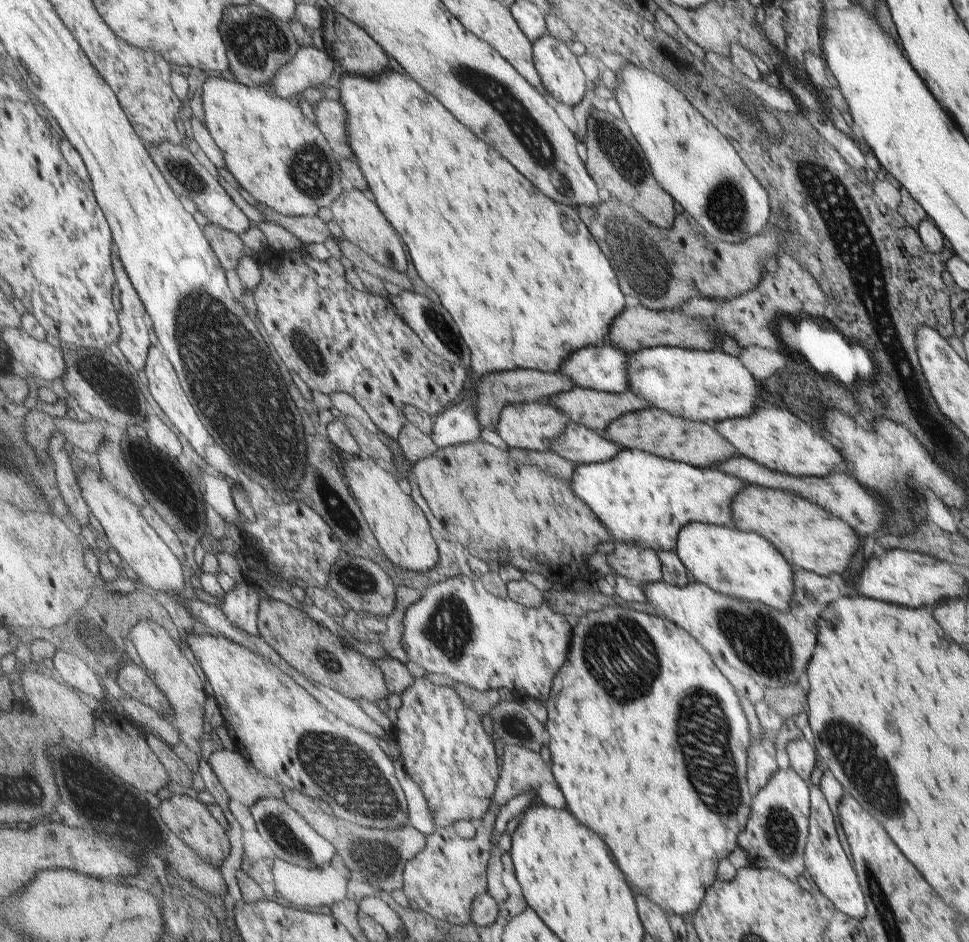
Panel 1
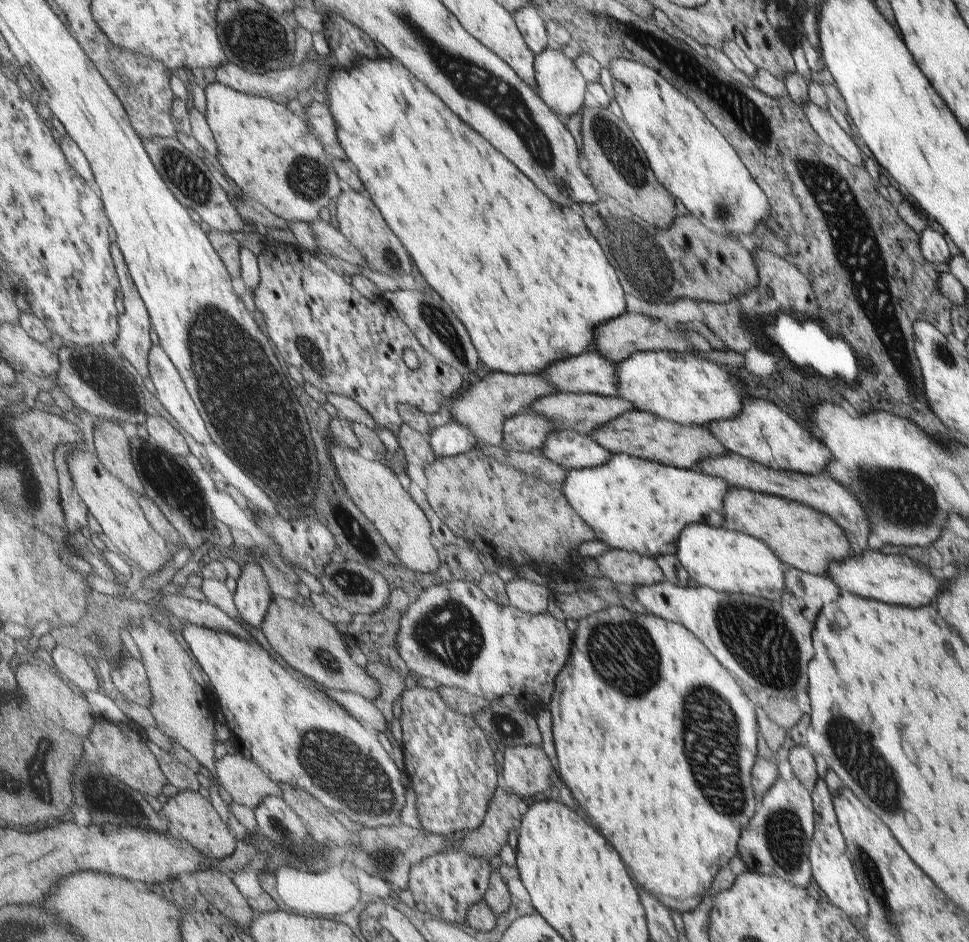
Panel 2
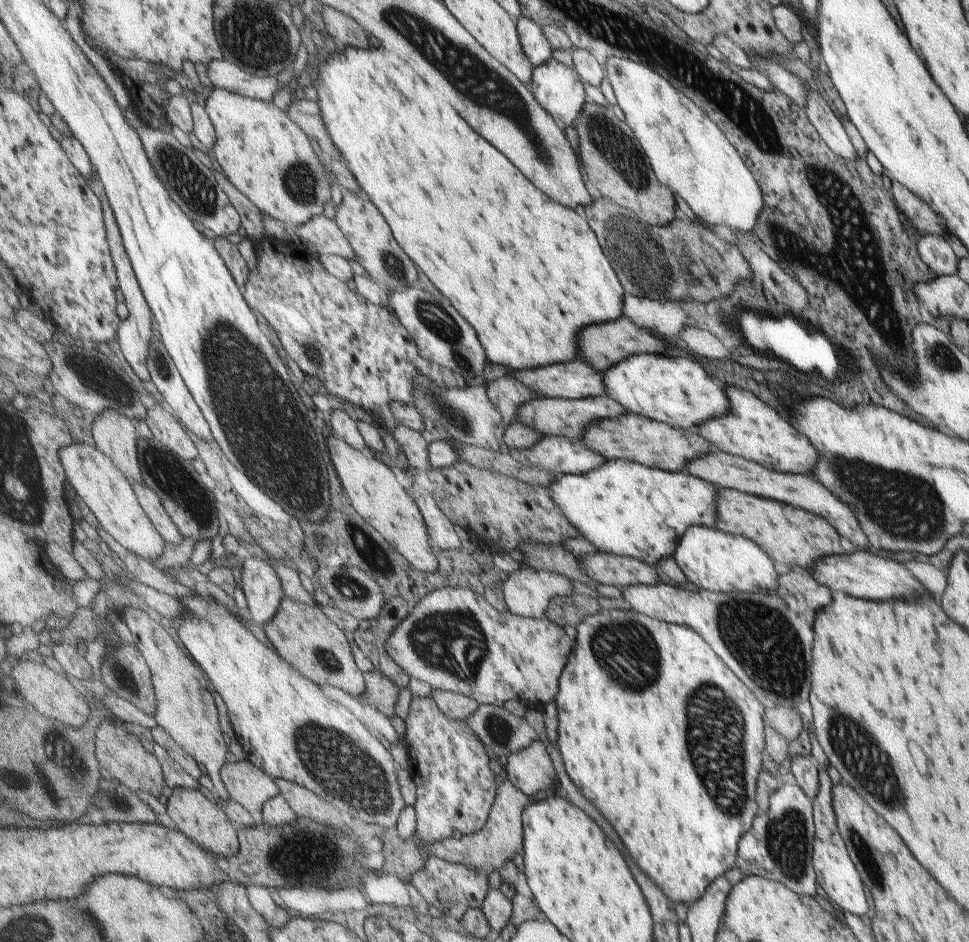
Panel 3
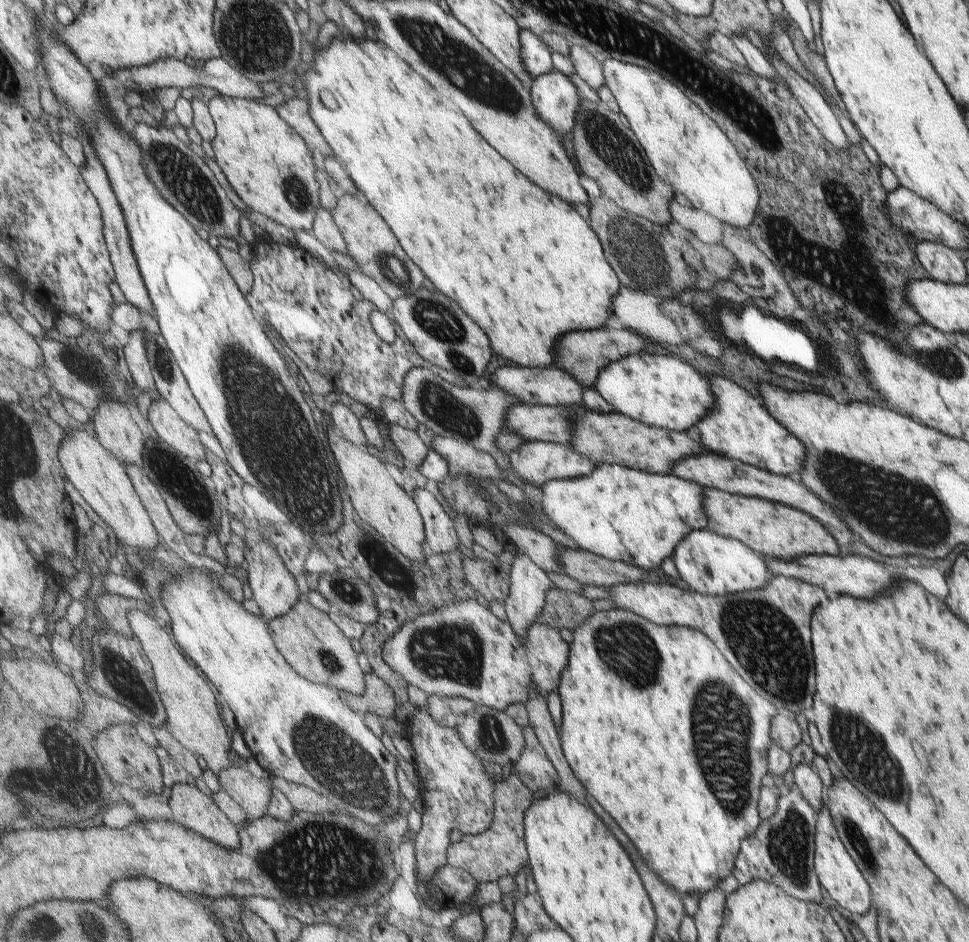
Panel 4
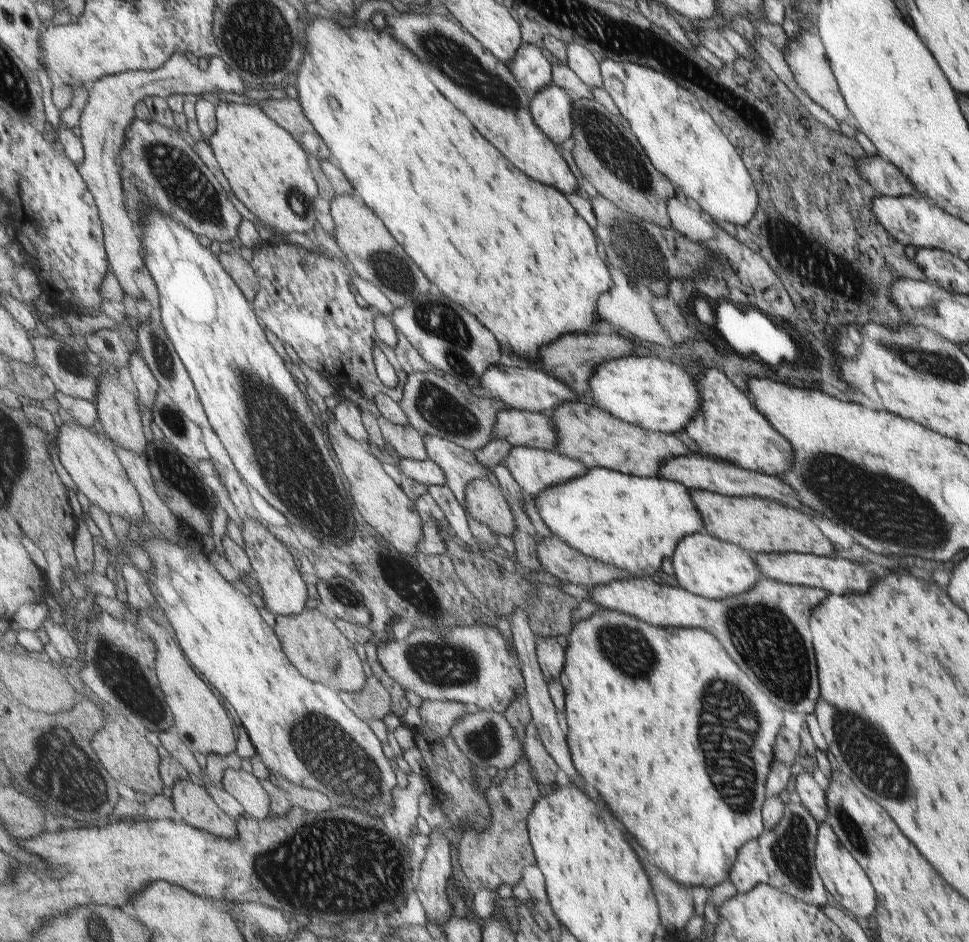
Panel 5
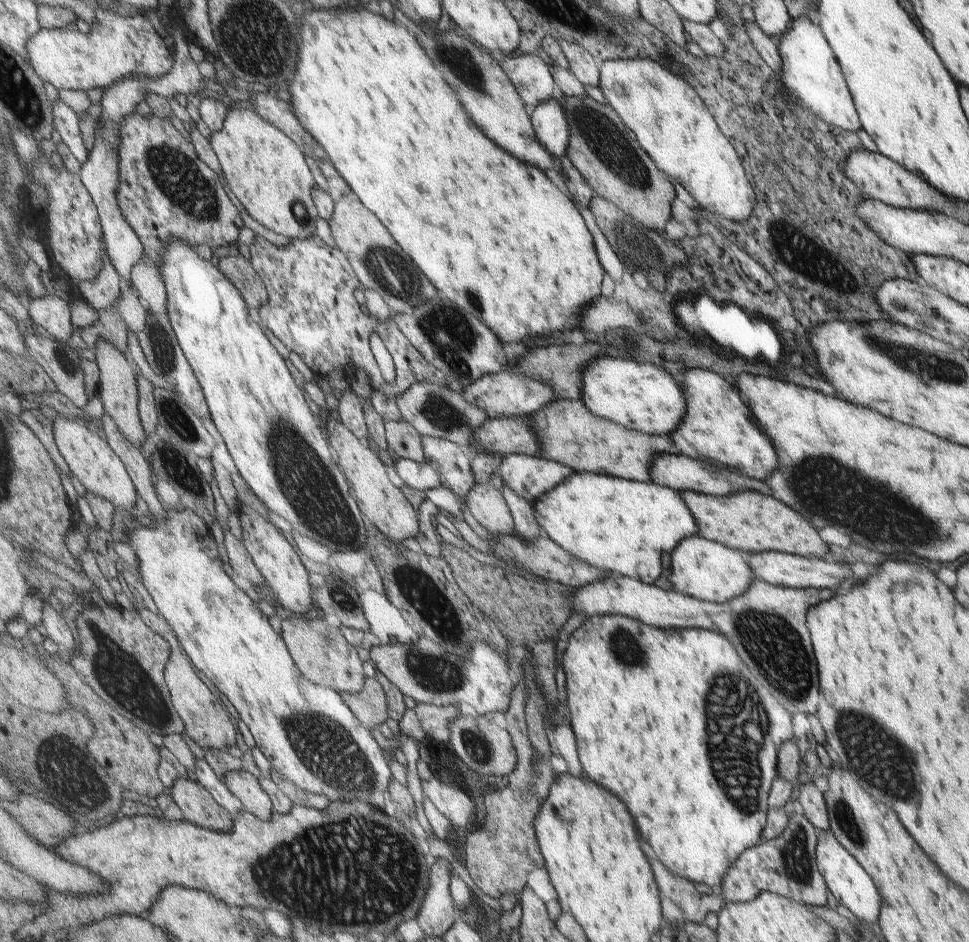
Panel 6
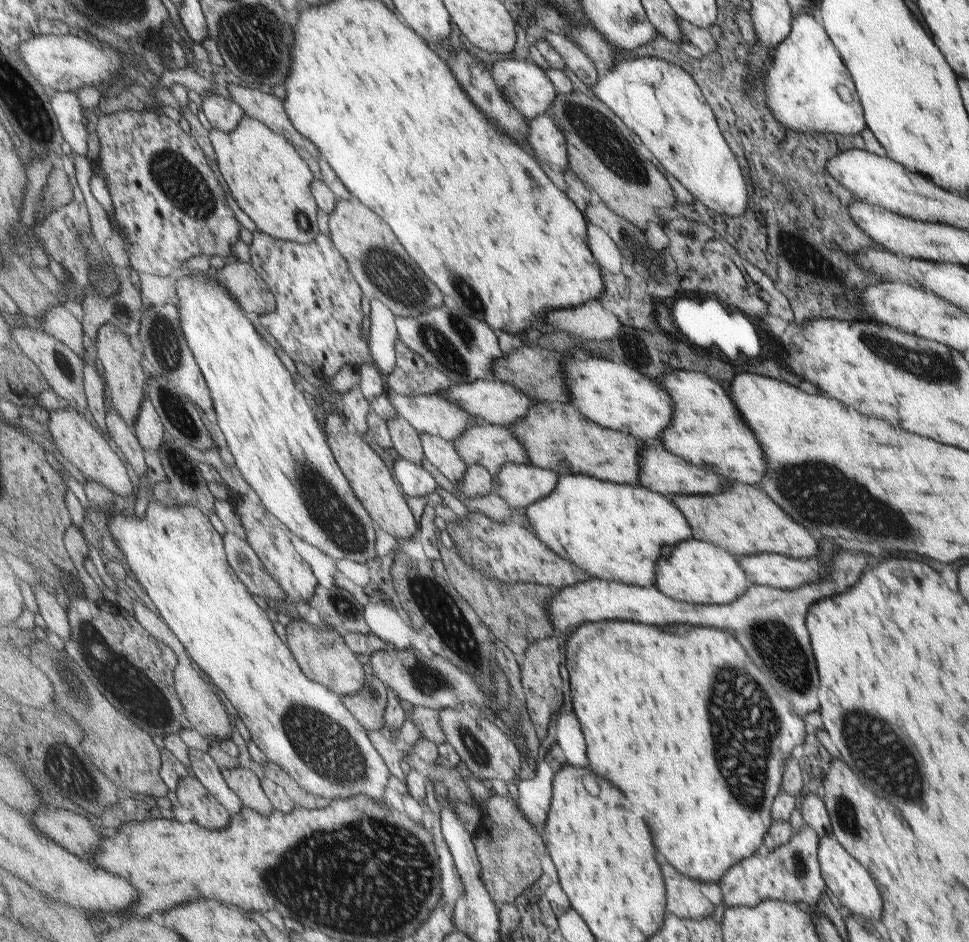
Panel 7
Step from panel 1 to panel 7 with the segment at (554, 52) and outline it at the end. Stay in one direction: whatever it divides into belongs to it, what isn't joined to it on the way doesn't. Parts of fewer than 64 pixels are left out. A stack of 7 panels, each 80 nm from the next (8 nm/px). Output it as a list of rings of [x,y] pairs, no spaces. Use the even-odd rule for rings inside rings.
[[[551,110],[529,121],[529,124],[528,144],[536,158],[551,170],[565,174],[570,168],[567,139],[555,124]]]

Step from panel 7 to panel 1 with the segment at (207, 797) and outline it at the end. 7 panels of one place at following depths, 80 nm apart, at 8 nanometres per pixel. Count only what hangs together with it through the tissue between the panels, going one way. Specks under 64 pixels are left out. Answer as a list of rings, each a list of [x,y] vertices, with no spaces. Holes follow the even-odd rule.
[[[172,795],[161,802],[159,807],[163,820],[169,830],[173,831],[185,844],[188,844],[200,857],[219,864],[231,854],[231,840],[219,820],[209,812],[207,805],[197,798],[187,795]]]

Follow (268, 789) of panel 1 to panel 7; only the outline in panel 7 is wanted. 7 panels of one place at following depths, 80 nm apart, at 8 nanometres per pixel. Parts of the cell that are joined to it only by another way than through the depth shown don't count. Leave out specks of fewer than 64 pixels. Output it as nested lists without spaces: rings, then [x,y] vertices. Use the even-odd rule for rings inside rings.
[[[236,767],[222,769],[227,784],[239,795],[245,807],[269,816],[274,811],[273,803],[263,788],[262,779],[253,770]]]

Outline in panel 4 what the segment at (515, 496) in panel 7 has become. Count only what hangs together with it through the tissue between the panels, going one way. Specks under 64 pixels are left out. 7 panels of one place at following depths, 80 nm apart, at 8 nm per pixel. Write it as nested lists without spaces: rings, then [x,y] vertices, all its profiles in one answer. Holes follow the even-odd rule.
[[[527,441],[519,445],[510,455],[511,466],[528,484],[542,488],[543,485],[555,479],[570,479],[591,476],[597,466],[593,459],[579,454],[572,444],[560,445],[541,441]]]

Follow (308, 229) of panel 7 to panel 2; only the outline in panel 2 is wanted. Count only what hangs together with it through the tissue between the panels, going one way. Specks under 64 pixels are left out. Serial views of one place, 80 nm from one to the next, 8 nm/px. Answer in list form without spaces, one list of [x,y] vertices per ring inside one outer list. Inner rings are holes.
[[[217,80],[208,85],[205,95],[208,104],[206,117],[218,142],[217,158],[224,172],[245,196],[267,207],[285,221],[310,224],[321,218],[322,211],[330,206],[331,200],[337,201],[342,195],[340,176],[334,167],[336,158],[329,158],[315,130],[307,126],[303,118],[293,114],[285,104],[235,90]]]

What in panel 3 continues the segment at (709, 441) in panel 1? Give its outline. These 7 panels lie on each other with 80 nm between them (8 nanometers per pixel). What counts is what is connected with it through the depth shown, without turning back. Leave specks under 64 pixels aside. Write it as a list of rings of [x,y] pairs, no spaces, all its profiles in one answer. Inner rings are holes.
[[[626,412],[617,418],[591,423],[585,430],[581,442],[592,451],[604,456],[607,461],[624,460],[637,462],[649,468],[665,468],[677,472],[685,462],[703,456],[713,447],[694,430],[685,430],[652,421],[635,413]]]

